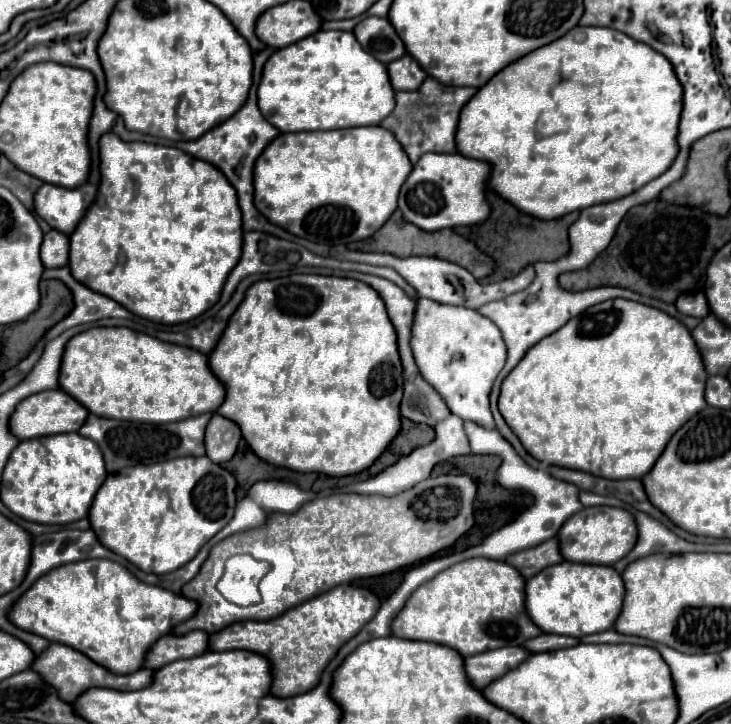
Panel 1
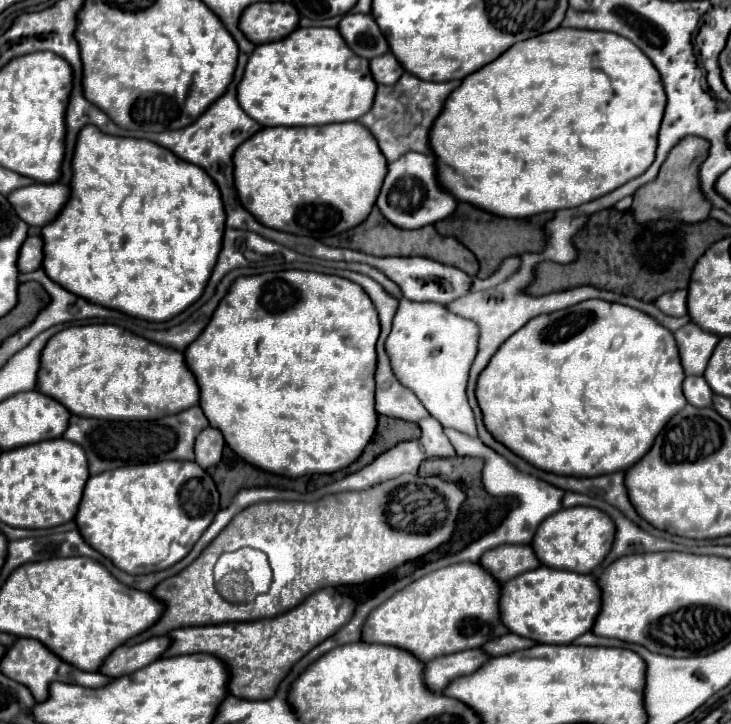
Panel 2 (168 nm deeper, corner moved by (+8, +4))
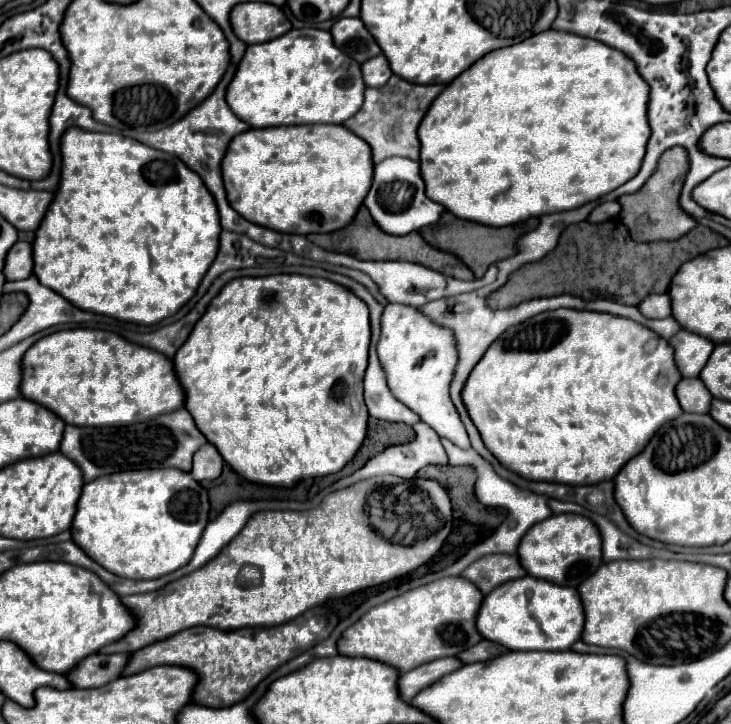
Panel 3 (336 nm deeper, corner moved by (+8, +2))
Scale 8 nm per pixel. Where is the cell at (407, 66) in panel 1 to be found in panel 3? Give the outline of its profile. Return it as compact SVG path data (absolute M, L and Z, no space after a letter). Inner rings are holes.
M380 54L380 56L370 58L368 62L362 64L362 74L364 74L366 86L380 88L380 86L384 86L384 82L388 82L388 78L392 76L392 70L390 70L386 56Z

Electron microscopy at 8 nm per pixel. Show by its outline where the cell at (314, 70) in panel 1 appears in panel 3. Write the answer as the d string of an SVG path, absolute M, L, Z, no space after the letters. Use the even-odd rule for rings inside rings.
M318 28L291 29L282 38L252 44L246 48L246 54L238 66L234 80L228 86L226 102L232 112L252 128L268 126L290 126L290 124L342 124L346 118L356 114L364 102L364 80L360 74L360 64L350 62L348 70L342 70L342 64L350 58L340 54L332 42L332 34Z

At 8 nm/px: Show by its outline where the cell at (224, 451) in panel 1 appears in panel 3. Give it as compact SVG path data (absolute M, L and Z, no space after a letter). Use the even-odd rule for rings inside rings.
M206 442L200 446L200 450L194 454L194 466L192 466L192 476L196 480L214 480L220 476L224 466L224 460L220 452L216 450L214 444Z

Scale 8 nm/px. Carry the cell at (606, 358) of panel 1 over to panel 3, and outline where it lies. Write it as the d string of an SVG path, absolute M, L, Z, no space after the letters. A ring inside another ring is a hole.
M558 308L558 310L542 312L518 326L508 328L496 342L492 342L492 346L482 356L482 360L470 372L462 390L462 398L486 448L500 460L502 466L506 466L508 470L528 480L544 480L544 482L560 482L560 484L576 486L576 484L596 484L602 480L612 480L632 456L644 450L650 436L664 422L670 422L672 418L678 418L682 414L682 408L676 402L676 392L674 392L680 378L682 376L676 370L676 364L672 362L672 346L668 346L668 340L660 338L652 330L646 330L646 326L632 322L630 318L622 318L622 316L614 316L606 312Z

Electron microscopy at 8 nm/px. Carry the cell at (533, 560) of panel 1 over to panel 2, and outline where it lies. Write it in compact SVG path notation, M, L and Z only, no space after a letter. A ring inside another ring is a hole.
M498 546L480 558L480 566L500 584L540 566L532 546Z

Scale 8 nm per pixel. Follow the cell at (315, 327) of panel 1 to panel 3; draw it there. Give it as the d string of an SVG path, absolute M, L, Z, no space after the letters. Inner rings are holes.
M274 274L262 278L234 278L220 294L210 302L206 314L196 322L188 340L174 356L176 374L186 392L186 410L192 414L200 432L220 450L222 458L246 480L268 486L292 488L304 478L326 476L342 470L358 452L362 440L366 438L368 410L362 398L362 380L368 366L368 344L370 344L370 314L368 306L356 298L346 286L324 278L312 278L302 274Z

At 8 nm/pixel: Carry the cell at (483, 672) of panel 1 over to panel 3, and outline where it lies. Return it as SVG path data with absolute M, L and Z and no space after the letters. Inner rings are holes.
M456 656L454 658L438 658L438 660L424 664L424 666L418 666L418 668L400 676L400 694L406 702L410 702L420 690L432 686L442 676L446 676L462 666L464 664Z

